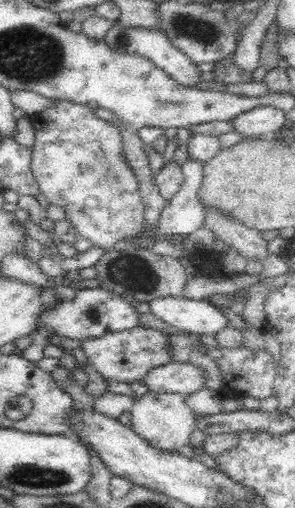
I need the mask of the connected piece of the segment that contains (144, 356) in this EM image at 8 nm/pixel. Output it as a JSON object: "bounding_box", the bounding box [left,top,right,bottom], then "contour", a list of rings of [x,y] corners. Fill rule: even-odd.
{"bounding_box":[81,326,171,383],"contour":[[[136,326],[127,331],[106,333],[100,338],[91,338],[81,342],[81,347],[90,364],[107,379],[115,379],[121,383],[139,381],[149,369],[171,362],[167,338],[155,329],[143,329]]]}

